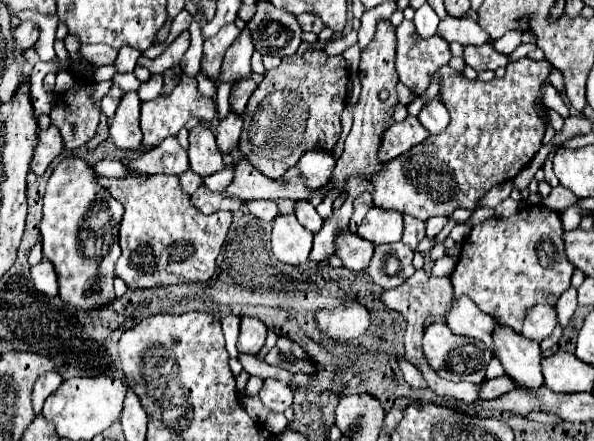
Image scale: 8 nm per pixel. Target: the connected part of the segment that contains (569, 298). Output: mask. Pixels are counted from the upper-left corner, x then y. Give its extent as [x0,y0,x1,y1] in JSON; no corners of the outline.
[555,287,577,327]

